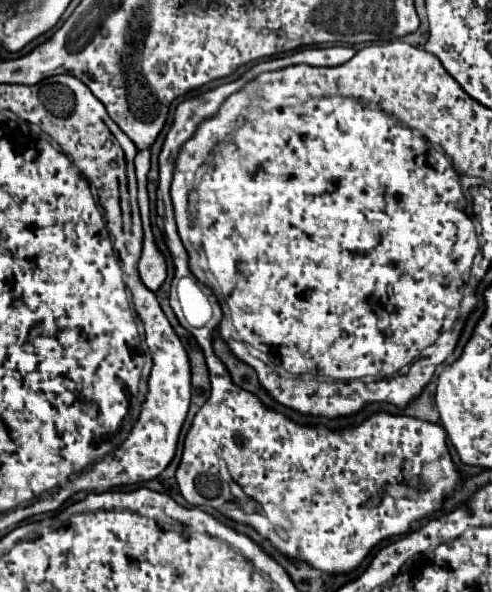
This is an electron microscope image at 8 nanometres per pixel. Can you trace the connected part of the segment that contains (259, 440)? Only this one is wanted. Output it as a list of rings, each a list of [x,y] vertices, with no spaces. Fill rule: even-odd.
[[[343,45],[323,47],[323,49],[303,49],[299,53],[293,53],[293,55],[281,57],[281,59],[257,63],[253,69],[249,69],[237,81],[227,83],[227,85],[219,85],[217,89],[207,91],[201,97],[185,99],[175,111],[173,127],[167,133],[167,139],[165,139],[161,155],[159,155],[159,189],[157,189],[157,215],[159,215],[157,225],[161,227],[161,231],[165,235],[165,241],[169,245],[169,251],[171,251],[171,257],[175,263],[175,279],[171,283],[171,309],[175,311],[179,323],[189,333],[193,333],[197,343],[203,347],[205,361],[207,361],[209,375],[211,375],[211,395],[205,401],[205,405],[197,411],[197,415],[191,423],[191,429],[185,437],[183,457],[181,457],[179,469],[175,473],[177,483],[179,483],[179,491],[189,505],[213,507],[213,509],[221,511],[225,517],[229,517],[231,521],[235,521],[239,525],[253,527],[261,537],[271,541],[271,545],[279,553],[283,553],[291,559],[301,559],[301,561],[309,563],[313,569],[327,573],[327,575],[347,575],[347,573],[355,571],[379,541],[383,541],[391,535],[409,533],[413,521],[419,521],[425,515],[431,515],[437,509],[441,509],[443,503],[461,487],[463,475],[449,455],[447,431],[443,429],[441,423],[421,421],[415,417],[405,417],[405,415],[393,415],[389,411],[373,413],[359,425],[349,425],[349,427],[335,429],[335,431],[325,427],[325,425],[301,425],[301,423],[295,423],[293,419],[289,419],[285,413],[269,409],[257,395],[235,385],[227,367],[213,351],[211,339],[213,339],[213,333],[217,331],[215,317],[223,317],[223,311],[219,309],[221,305],[215,299],[215,295],[213,295],[213,305],[215,305],[213,319],[205,327],[195,329],[195,327],[187,325],[187,321],[181,313],[181,305],[177,299],[177,283],[181,277],[191,275],[191,271],[189,271],[189,255],[187,255],[187,251],[179,239],[179,233],[177,233],[175,211],[171,205],[169,187],[171,187],[171,173],[175,171],[175,153],[179,153],[179,149],[183,147],[183,141],[189,141],[189,137],[193,137],[193,133],[201,125],[201,121],[205,121],[207,117],[213,117],[219,111],[219,107],[223,105],[223,101],[229,95],[237,93],[237,89],[243,89],[249,81],[253,81],[257,75],[261,75],[265,71],[277,71],[277,69],[283,69],[289,65],[299,65],[299,63],[307,63],[313,67],[335,67],[335,65],[347,63],[353,55],[355,55],[355,49],[343,47]],[[229,477],[235,479],[239,485],[243,485],[243,489],[247,493],[247,513],[243,511],[241,505],[237,505],[237,499],[231,491]],[[231,501],[235,503],[235,511],[227,509],[229,507],[227,503],[231,503]]]

